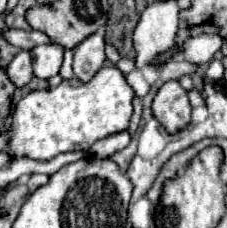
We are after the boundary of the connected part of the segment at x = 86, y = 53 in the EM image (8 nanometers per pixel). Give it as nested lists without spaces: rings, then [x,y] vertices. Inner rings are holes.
[[[100,28],[74,48],[74,76],[90,80],[104,66],[104,60],[104,28]]]

